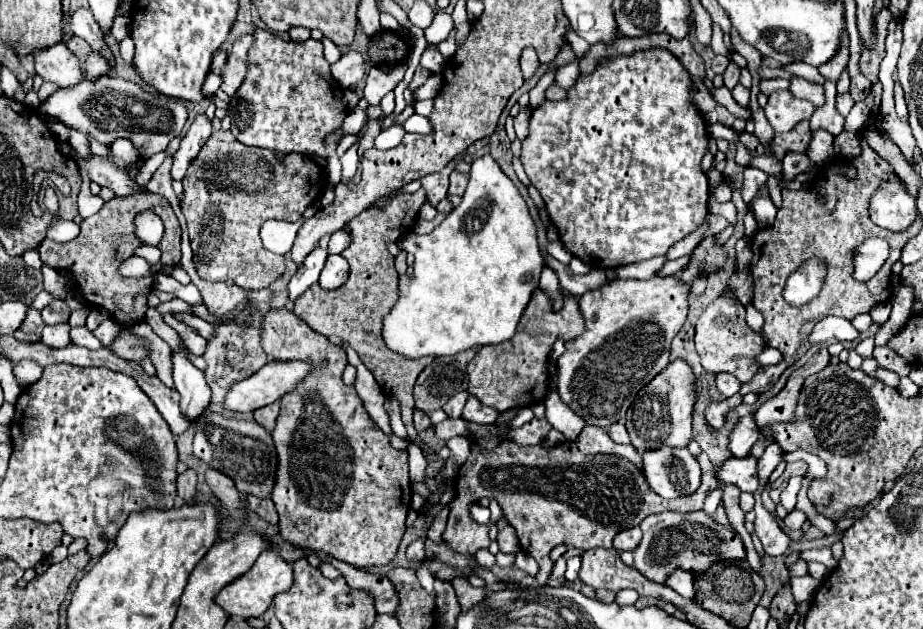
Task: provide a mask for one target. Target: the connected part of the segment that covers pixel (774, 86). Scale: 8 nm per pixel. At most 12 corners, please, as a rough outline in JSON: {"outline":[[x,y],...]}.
{"outline":[[762,78],[760,90],[770,94],[774,90],[788,90],[788,80]]}

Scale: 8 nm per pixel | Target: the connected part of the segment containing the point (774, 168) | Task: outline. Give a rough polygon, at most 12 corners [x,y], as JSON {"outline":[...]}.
{"outline":[[756,156],[748,166],[782,180],[782,164],[772,156]]}

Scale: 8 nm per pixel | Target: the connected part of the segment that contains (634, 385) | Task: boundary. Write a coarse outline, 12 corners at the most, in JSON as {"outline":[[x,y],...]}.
{"outline":[[678,276],[612,280],[586,330],[558,394],[606,428],[668,364],[688,316]]}

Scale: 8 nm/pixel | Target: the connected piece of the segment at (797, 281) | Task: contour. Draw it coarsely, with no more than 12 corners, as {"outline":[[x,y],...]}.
{"outline":[[822,260],[804,262],[784,288],[784,300],[802,306],[818,296]]}

